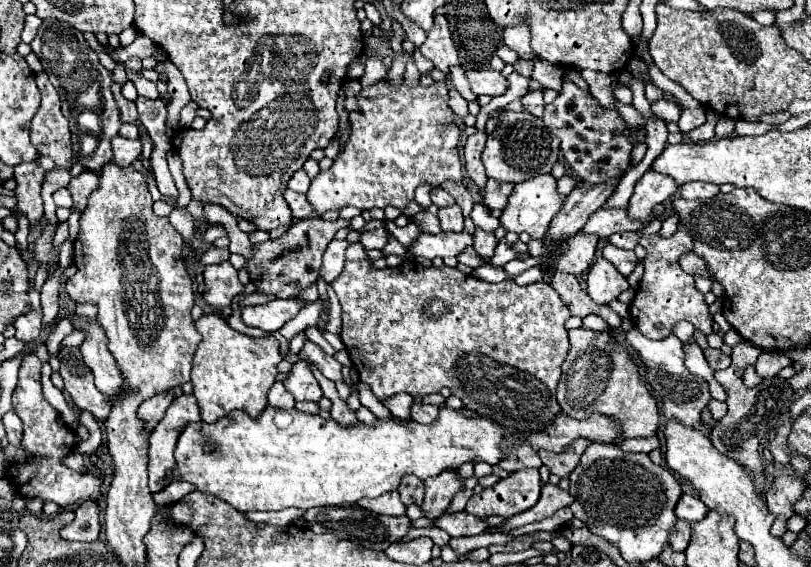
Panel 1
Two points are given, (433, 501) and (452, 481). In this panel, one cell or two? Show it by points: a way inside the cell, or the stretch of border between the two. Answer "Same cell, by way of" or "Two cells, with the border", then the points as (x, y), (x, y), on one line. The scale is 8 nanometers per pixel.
Same cell, by way of (442, 491)

